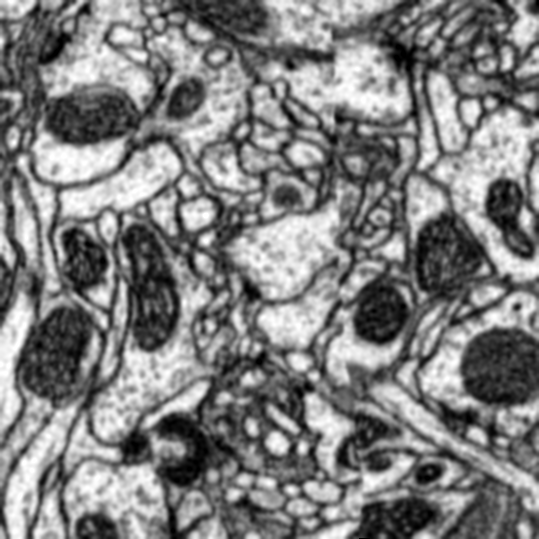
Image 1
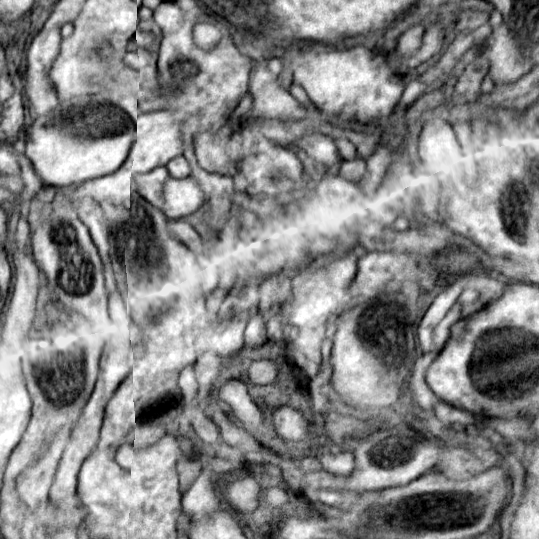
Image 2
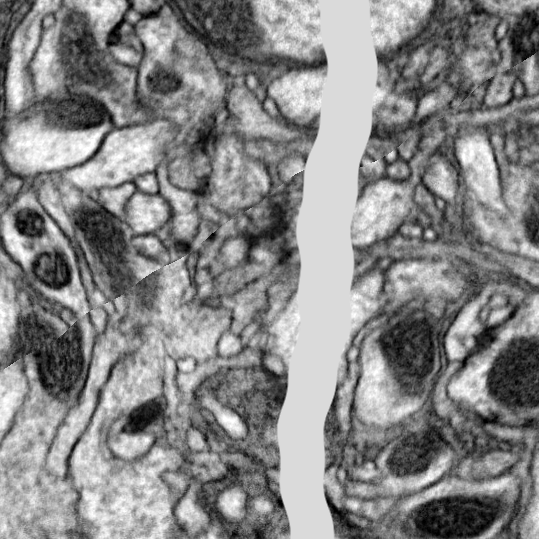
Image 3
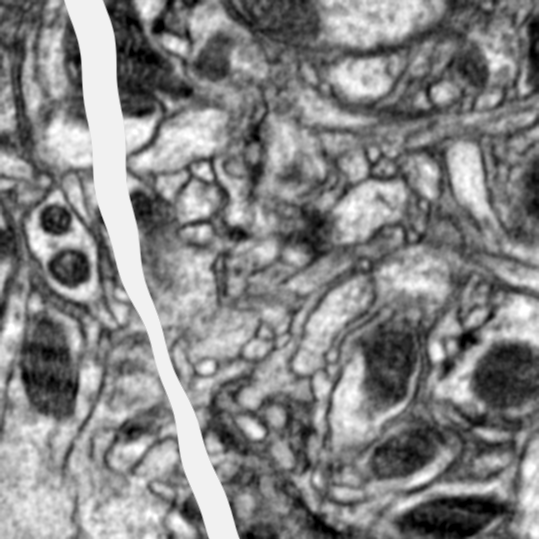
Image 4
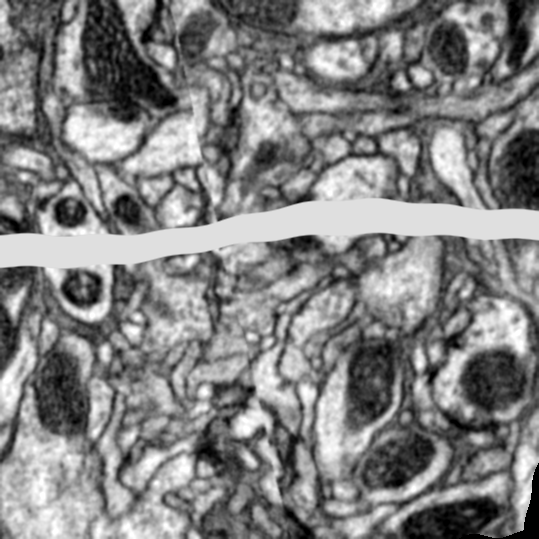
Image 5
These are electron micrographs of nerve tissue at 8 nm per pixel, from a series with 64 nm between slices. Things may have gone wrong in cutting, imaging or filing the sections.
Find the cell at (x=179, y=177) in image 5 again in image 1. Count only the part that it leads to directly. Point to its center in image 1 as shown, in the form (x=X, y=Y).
(x=190, y=187)

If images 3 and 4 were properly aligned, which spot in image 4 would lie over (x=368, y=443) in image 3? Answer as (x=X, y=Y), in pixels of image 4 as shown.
(x=345, y=446)

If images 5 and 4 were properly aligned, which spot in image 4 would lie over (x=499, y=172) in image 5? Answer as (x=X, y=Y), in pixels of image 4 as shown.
(x=517, y=194)

